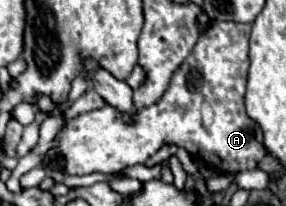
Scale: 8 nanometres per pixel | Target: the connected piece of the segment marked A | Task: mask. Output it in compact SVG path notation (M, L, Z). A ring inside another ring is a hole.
M210 21L206 31L200 35L192 53L180 63L174 71L172 81L160 101L150 107L134 111L132 123L126 123L114 107L104 105L102 109L88 111L70 119L60 135L58 145L50 149L54 157L58 151L66 157L66 167L62 167L70 175L88 175L94 171L100 173L120 173L128 167L146 163L154 153L158 153L164 145L176 145L186 149L198 163L208 167L214 173L240 173L246 169L254 169L256 163L266 155L262 147L262 131L260 127L246 117L244 111L244 93L246 93L246 75L248 75L248 37L252 25L234 23L234 21Z

